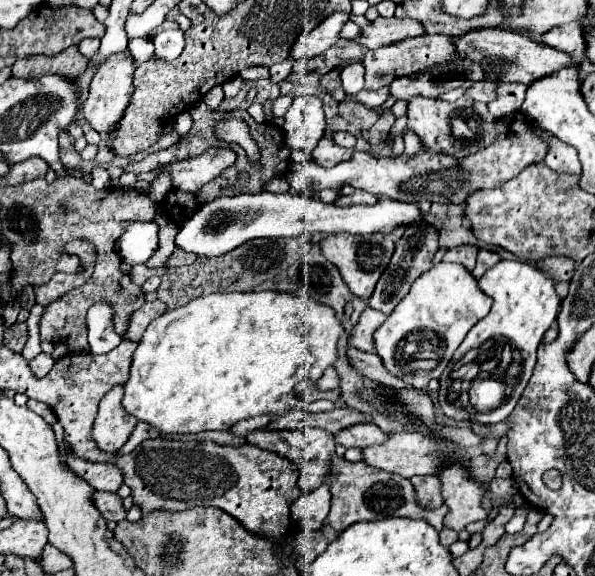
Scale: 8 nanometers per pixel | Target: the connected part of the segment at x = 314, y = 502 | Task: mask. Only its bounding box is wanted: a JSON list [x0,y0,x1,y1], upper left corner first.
[291,486,331,532]

